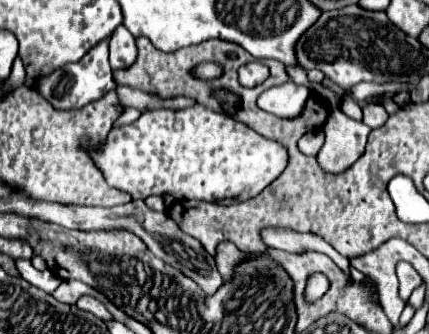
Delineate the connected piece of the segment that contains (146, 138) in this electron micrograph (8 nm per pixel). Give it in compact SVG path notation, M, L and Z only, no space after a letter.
M194 105L188 109L150 109L130 125L114 127L106 141L94 143L82 139L80 147L92 157L94 165L102 171L108 185L118 187L132 195L132 199L146 199L150 195L172 195L174 199L198 199L218 205L234 205L248 201L262 193L274 179L282 175L288 165L286 147L274 139L266 139L230 117L228 113L216 113L208 107Z

